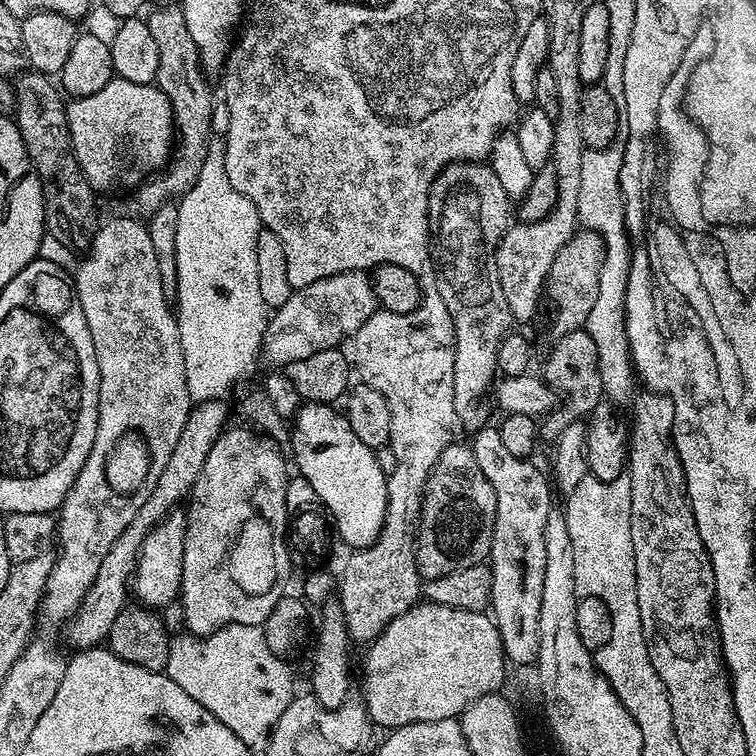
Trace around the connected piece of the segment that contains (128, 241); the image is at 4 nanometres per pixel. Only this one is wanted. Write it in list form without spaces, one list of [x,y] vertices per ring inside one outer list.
[[[116,216],[105,224],[103,221],[87,245],[88,253],[74,269],[76,297],[82,306],[82,314],[86,314],[86,326],[98,358],[100,389],[94,446],[58,509],[58,544],[64,549],[55,553],[52,573],[40,600],[39,615],[61,622],[75,616],[76,607],[84,601],[94,578],[98,578],[102,558],[110,546],[114,546],[118,534],[134,522],[134,514],[142,510],[142,502],[150,498],[150,490],[154,490],[154,482],[158,482],[162,470],[166,470],[166,462],[170,462],[170,454],[174,454],[174,446],[178,446],[178,438],[182,435],[182,426],[186,426],[186,418],[194,407],[186,386],[186,362],[182,358],[176,313],[169,293],[162,286],[158,254],[154,254],[154,242],[150,242],[147,223],[140,220],[132,216]]]

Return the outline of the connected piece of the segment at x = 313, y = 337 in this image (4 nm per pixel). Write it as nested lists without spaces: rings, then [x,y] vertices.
[[[364,270],[334,274],[332,277],[312,282],[305,288],[297,288],[290,294],[290,298],[286,298],[286,302],[282,302],[280,308],[269,315],[262,345],[263,363],[272,364],[268,366],[287,366],[290,362],[298,362],[298,358],[310,358],[310,354],[318,354],[318,350],[340,348],[343,340],[345,339],[345,343],[353,337],[359,327],[377,311],[372,277]]]

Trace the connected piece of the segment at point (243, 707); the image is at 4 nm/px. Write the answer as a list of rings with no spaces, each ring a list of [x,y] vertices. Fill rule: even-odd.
[[[227,624],[206,637],[191,634],[171,637],[166,674],[190,698],[230,726],[253,753],[260,754],[268,745],[272,727],[282,718],[282,710],[290,706],[294,695],[292,672],[284,664],[267,646],[263,627]]]

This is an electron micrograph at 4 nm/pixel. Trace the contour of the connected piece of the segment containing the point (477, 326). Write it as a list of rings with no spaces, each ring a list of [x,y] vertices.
[[[457,160],[454,164],[446,165],[436,175],[436,181],[428,192],[428,235],[432,269],[436,272],[438,294],[442,294],[442,302],[446,302],[446,310],[450,310],[450,318],[453,320],[454,410],[457,421],[461,425],[465,424],[469,430],[485,427],[484,408],[479,400],[487,392],[489,395],[497,379],[499,346],[514,324],[510,306],[506,306],[506,298],[502,295],[502,282],[498,282],[496,265],[496,248],[510,227],[508,205],[510,199],[498,182],[497,174],[494,174],[488,162],[479,160]]]

